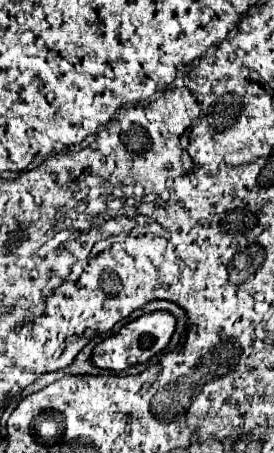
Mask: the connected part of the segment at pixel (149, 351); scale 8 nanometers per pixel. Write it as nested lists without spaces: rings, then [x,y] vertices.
[[[159,310],[159,312],[143,314],[143,316],[135,318],[133,322],[125,324],[117,334],[113,334],[113,336],[105,338],[101,344],[97,344],[91,360],[97,368],[107,368],[107,370],[115,370],[115,372],[141,364],[141,362],[147,362],[149,358],[157,356],[159,352],[163,352],[167,348],[167,344],[171,342],[173,334],[175,334],[175,328],[177,328],[177,318],[171,312]]]

